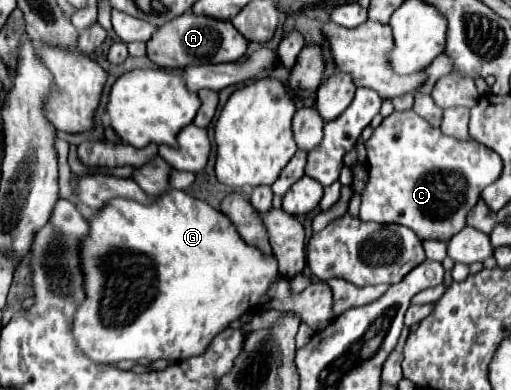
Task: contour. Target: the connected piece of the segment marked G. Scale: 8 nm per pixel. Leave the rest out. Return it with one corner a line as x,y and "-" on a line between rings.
177,189
153,199
151,205
113,199
89,225
89,235
81,243
87,299
75,315
73,335
81,351
97,363
119,363
121,359
183,361
203,355
215,335
259,307
269,287
281,277
273,253
265,255
247,245
221,211

